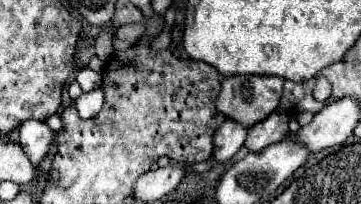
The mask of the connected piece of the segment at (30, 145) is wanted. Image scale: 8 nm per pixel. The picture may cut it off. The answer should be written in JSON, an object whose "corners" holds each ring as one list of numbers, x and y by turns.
{"corners":[[27,119,25,123,21,123,19,133,21,133,21,147,25,149,27,157,31,159,31,163,39,165,47,157,55,133,49,129,47,123,37,119]]}

